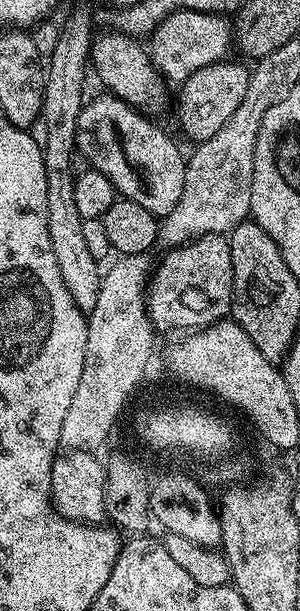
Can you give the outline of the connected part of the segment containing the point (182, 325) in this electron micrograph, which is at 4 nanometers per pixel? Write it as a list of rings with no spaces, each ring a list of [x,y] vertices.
[[[206,234],[166,253],[163,263],[154,267],[149,278],[147,315],[156,331],[194,332],[226,319],[231,309],[233,280],[230,241],[222,234]]]

